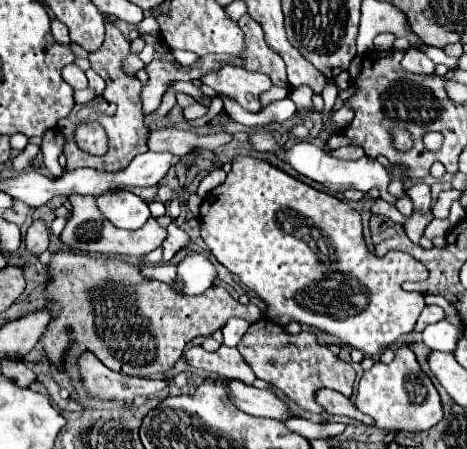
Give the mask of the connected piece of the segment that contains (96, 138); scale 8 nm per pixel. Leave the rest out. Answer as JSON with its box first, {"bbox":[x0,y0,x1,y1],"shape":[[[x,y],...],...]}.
{"bbox":[74,123,108,155],"shape":[[[88,123],[78,125],[74,131],[74,141],[78,149],[90,155],[106,155],[108,151],[108,137],[104,127],[100,125],[88,125]]]}

